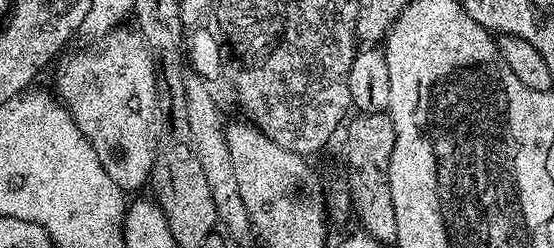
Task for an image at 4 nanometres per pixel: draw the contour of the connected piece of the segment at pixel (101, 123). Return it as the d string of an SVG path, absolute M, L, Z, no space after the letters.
M122 25L109 32L98 51L77 51L58 58L53 83L60 102L91 143L91 149L95 149L107 177L115 181L118 189L132 193L144 183L146 186L153 174L157 148L157 78L153 58L140 31L127 28Z

